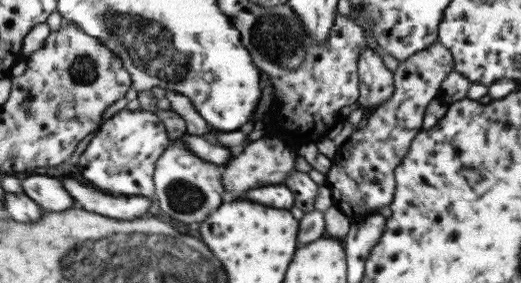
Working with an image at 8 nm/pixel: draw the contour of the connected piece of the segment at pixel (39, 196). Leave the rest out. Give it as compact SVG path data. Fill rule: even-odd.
M31 174L23 178L23 190L25 194L35 200L39 206L49 212L63 212L75 206L75 198L63 188L63 184L57 178L40 174Z

